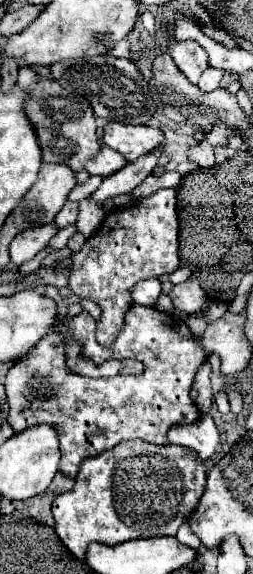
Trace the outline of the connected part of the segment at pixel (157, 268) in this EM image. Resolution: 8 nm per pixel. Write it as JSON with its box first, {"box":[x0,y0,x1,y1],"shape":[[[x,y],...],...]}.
{"box":[68,187,178,347],"shape":[[[168,187],[138,199],[130,207],[116,207],[110,211],[100,229],[72,255],[68,287],[80,299],[90,299],[102,307],[96,335],[104,347],[110,347],[124,323],[124,313],[132,307],[130,289],[142,279],[176,271],[178,263],[176,189]]]}

